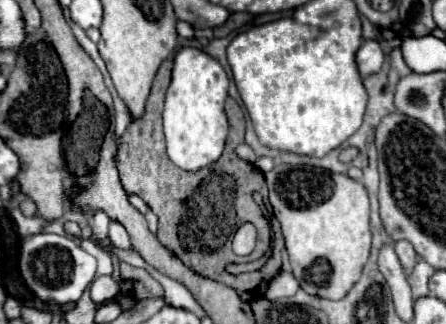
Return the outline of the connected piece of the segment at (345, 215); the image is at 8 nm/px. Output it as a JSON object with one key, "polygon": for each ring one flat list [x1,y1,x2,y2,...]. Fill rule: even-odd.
{"polygon":[[277,164,265,172,269,202,281,222,293,276,307,294,339,300,359,280,369,260,369,196,361,182,347,174,315,166],[317,260,327,264,315,264]]}

